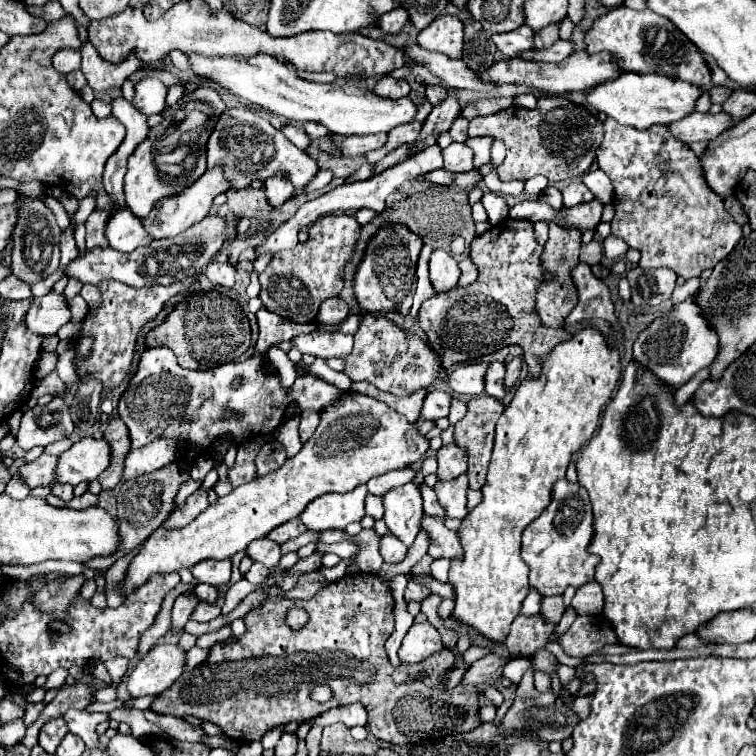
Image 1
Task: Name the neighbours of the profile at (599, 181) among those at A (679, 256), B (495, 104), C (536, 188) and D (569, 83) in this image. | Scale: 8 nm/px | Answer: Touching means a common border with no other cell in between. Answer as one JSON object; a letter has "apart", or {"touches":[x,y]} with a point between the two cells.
{"A":{"touches":[610,182]},"B":"apart","C":"apart","D":"apart"}

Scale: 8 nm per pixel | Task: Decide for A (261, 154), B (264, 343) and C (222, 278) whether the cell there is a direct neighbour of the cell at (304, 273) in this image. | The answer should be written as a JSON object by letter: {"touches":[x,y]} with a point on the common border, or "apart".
{"A":"apart","B":{"touches":[286,318]},"C":"apart"}

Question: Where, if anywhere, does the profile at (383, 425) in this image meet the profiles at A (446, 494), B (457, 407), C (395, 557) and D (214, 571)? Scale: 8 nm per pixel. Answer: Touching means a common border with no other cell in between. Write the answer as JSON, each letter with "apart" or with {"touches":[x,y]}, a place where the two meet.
{"A":"apart","B":"apart","C":"apart","D":{"touches":[209,558]}}

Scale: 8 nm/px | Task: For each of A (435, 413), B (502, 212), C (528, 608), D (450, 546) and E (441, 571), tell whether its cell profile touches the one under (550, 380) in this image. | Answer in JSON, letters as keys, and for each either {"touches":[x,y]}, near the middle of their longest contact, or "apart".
{"A":"apart","B":"apart","C":{"touches":[523,601]},"D":{"touches":[461,548]},"E":{"touches":[448,572]}}

